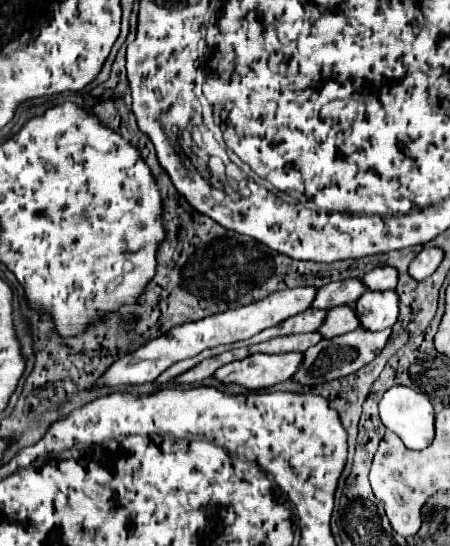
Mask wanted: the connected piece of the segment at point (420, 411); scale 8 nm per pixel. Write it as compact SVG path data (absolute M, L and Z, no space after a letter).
M404 385L390 387L380 401L380 419L408 449L422 451L434 439L432 405L424 393Z

